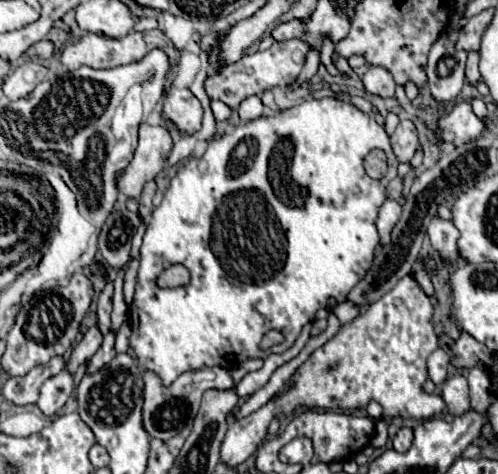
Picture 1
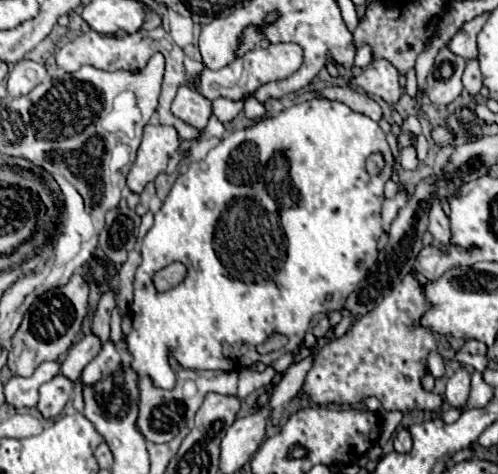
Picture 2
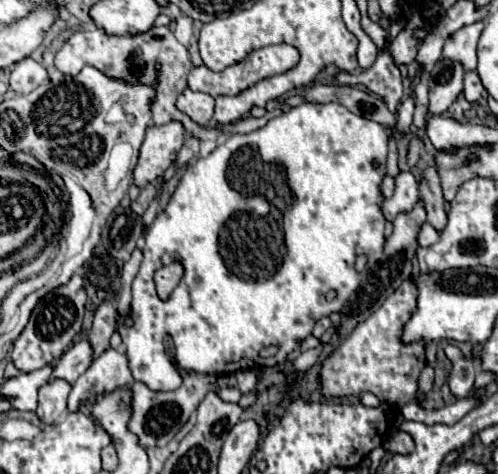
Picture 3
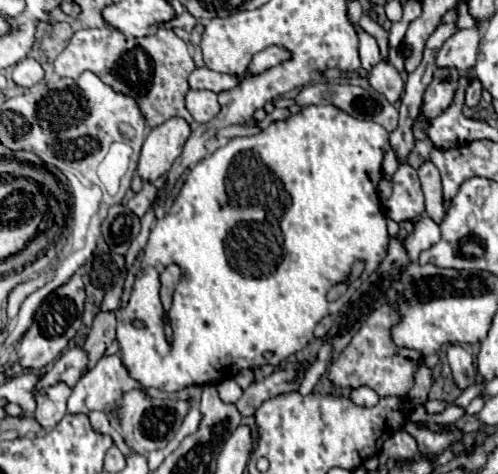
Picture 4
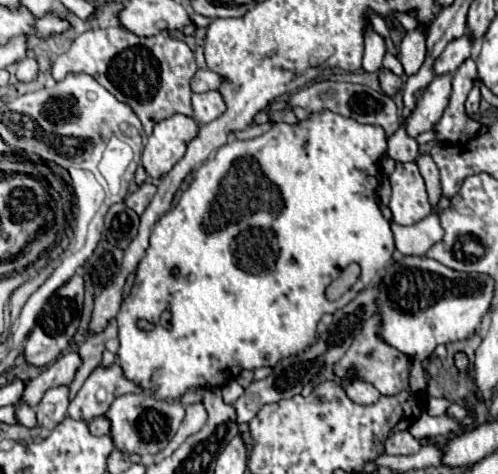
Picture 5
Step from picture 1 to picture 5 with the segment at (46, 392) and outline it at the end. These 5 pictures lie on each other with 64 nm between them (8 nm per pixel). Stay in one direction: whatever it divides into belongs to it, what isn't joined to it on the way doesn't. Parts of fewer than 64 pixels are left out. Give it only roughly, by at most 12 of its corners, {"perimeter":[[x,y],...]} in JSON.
{"perimeter":[[66,386],[50,388],[36,406],[38,426],[52,430],[64,420]]}

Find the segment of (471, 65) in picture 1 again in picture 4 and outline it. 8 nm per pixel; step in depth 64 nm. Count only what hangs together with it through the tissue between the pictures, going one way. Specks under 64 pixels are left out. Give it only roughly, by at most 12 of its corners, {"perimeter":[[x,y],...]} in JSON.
{"perimeter":[[472,78],[466,88],[466,106],[478,106],[480,80]]}

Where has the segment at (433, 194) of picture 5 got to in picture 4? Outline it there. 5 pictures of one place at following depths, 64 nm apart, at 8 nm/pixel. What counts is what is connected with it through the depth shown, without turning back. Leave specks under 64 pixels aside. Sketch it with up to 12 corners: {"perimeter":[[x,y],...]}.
{"perimeter":[[426,160],[418,168],[426,214],[444,218],[438,168]]}

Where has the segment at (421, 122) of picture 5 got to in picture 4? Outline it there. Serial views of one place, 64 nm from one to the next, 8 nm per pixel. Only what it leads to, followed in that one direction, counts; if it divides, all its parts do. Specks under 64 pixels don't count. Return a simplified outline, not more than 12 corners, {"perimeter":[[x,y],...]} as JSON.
{"perimeter":[[436,68],[424,92],[422,116],[430,122],[452,102],[460,74]]}

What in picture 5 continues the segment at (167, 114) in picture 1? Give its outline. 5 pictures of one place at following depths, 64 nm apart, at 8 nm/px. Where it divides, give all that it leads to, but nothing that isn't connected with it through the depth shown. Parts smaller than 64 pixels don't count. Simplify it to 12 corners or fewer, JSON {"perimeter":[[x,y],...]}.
{"perimeter":[[218,90],[192,94],[194,118],[208,124],[226,112]]}

